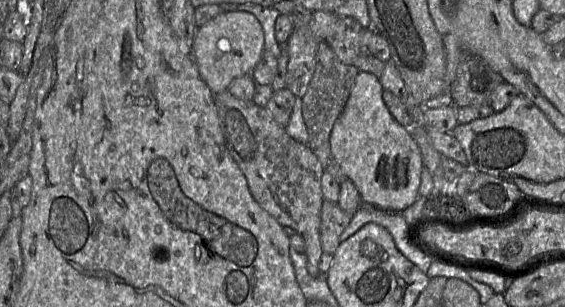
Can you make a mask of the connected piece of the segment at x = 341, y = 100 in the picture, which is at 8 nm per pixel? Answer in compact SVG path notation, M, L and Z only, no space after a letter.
M326 41L318 44L316 56L316 69L307 92L302 98L302 114L309 134L308 145L319 159L323 169L329 172L341 184L342 181L348 178L332 155L330 134L335 121L341 115L349 99L360 70L355 65L342 63Z

